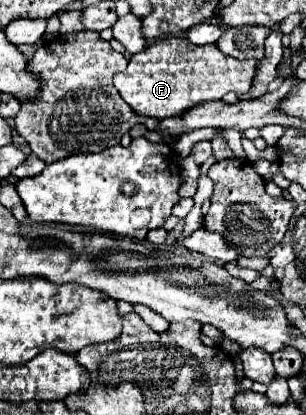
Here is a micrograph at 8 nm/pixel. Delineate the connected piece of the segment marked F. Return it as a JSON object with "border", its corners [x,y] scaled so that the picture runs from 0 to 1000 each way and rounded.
{"border":[[[552,89],[435,133],[408,176],[376,181],[369,200],[402,243],[448,277],[539,287],[539,282],[578,282],[657,248],[716,243],[748,219],[807,224],[833,166],[840,166],[833,142],[781,147],[729,133],[703,108],[650,113],[598,89]]]}

